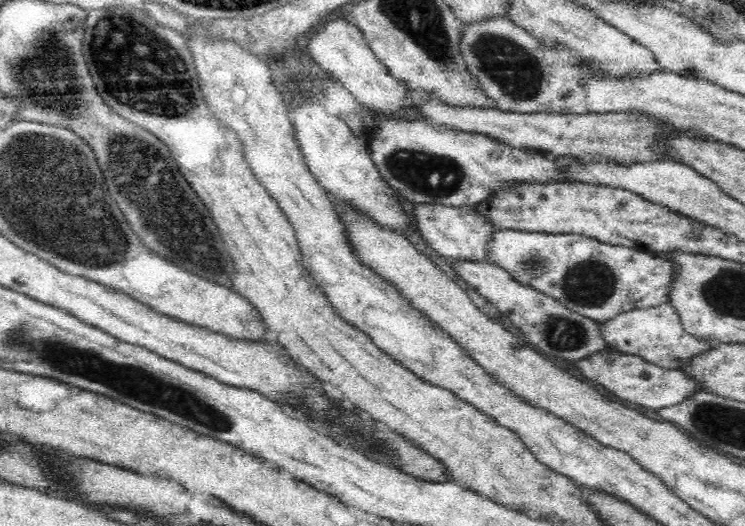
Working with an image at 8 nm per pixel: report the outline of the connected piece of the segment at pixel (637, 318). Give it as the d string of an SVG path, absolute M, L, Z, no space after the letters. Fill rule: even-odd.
M669 303L626 312L614 320L604 321L604 336L607 337L607 343L611 345L612 350L640 356L646 362L664 369L688 368L694 358L712 352L715 347L708 340L686 333L680 315Z

